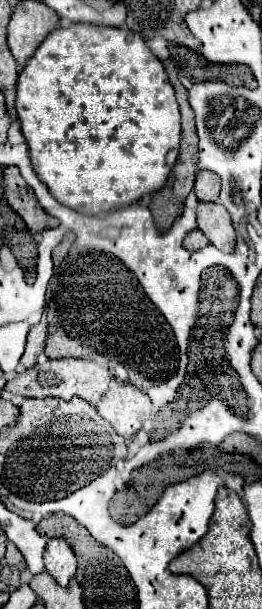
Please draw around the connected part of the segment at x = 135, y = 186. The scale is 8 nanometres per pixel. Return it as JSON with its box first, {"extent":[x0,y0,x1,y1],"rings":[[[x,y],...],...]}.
{"extent":[16,23,180,215],"rings":[[[70,23],[68,27],[58,27],[54,29],[44,43],[40,43],[40,47],[36,49],[36,53],[26,61],[24,69],[18,75],[18,85],[16,85],[16,111],[18,111],[18,119],[20,119],[20,127],[22,133],[26,137],[28,149],[30,149],[30,159],[32,159],[32,169],[36,171],[36,175],[40,177],[40,181],[44,181],[44,185],[48,187],[50,195],[64,203],[66,207],[84,213],[84,215],[98,215],[98,213],[106,213],[110,209],[116,207],[124,207],[130,203],[136,203],[136,199],[142,199],[142,195],[158,191],[172,165],[176,163],[178,157],[178,145],[180,145],[180,111],[178,111],[178,103],[174,97],[174,89],[168,81],[166,69],[160,63],[160,59],[146,47],[144,39],[130,31],[130,29],[120,29],[120,27],[106,27],[106,25],[92,25],[92,23]]]}

